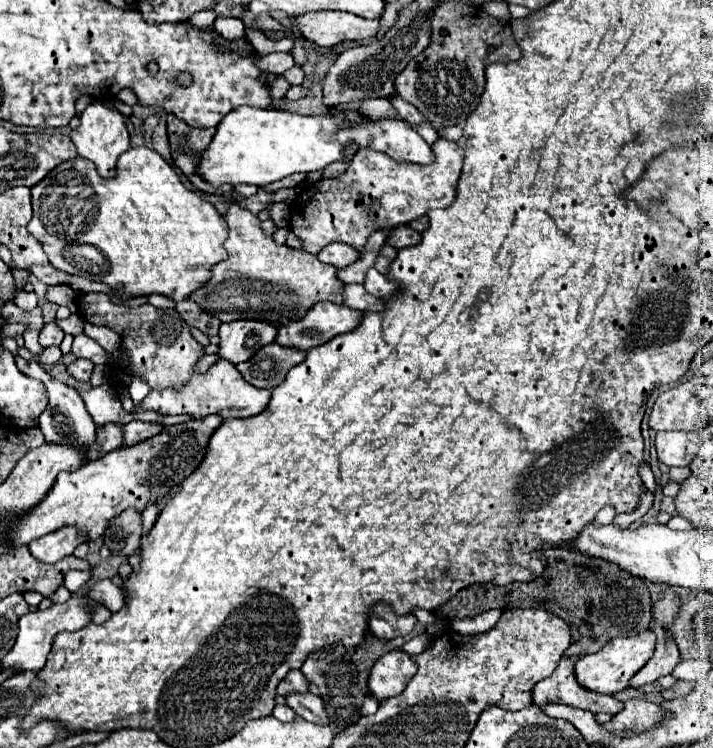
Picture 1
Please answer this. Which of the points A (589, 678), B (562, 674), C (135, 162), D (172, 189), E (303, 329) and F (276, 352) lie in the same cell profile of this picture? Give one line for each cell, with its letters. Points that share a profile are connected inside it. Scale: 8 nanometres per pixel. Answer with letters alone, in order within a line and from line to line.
A
B
C D
E
F

